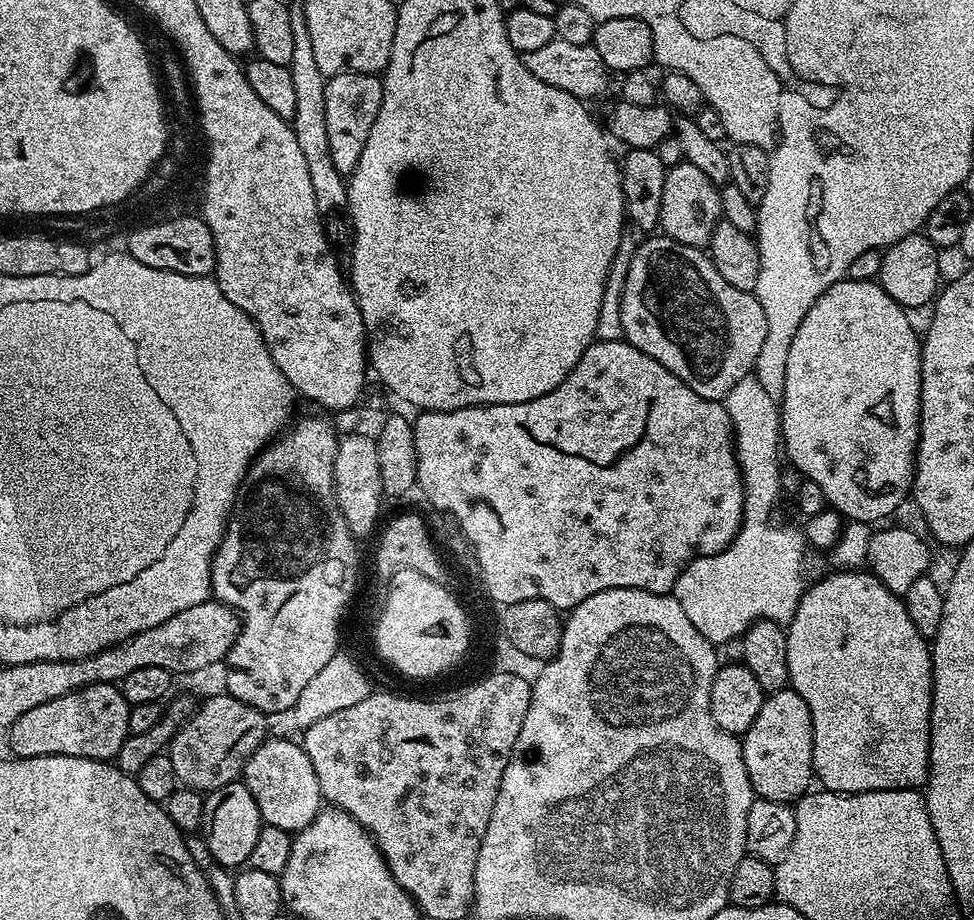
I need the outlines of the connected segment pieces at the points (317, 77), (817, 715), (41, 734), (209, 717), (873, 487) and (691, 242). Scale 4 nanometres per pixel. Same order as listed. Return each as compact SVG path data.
M303 3L288 4L290 31L294 33L294 54L287 64L290 78L294 82L294 118L290 121L294 138L306 157L306 166L310 169L310 182L314 185L314 203L318 205L318 214L324 227L326 238L332 243L336 259L352 256L352 219L348 205L348 186L345 173L334 166L330 158L330 141L326 139L326 77L318 70L318 61L314 59L314 46L310 46L310 30L306 30L306 14Z
M832 570L817 584L809 583L798 602L794 618L786 625L786 662L789 685L810 706L812 719L812 770L821 789L829 792L877 792L899 788L923 789L928 783L930 754L930 718L932 717L932 649L929 641L910 622L906 606L899 595L891 592L868 570Z
M91 684L70 694L62 694L62 698L54 698L54 702L42 702L42 706L34 706L34 710L22 714L18 722L14 722L7 728L8 748L12 751L9 753L21 760L35 756L77 756L91 760L111 761L130 735L129 707L116 684Z
M221 694L212 696L193 711L192 717L172 736L166 754L174 766L177 781L183 787L207 794L240 780L246 762L254 750L263 744L268 731L268 717L238 698Z
M842 279L826 294L810 306L810 314L802 318L802 326L798 326L798 334L794 334L794 342L790 342L790 358L784 360L784 399L780 413L780 434L782 452L801 473L803 479L818 482L822 486L822 494L826 494L829 505L844 515L848 520L873 522L888 516L900 503L909 499L912 491L912 473L916 471L916 443L920 437L920 346L922 343L918 332L912 329L908 321L909 313L901 304L894 302L890 294L876 280Z
M687 162L672 164L666 174L666 186L662 186L662 214L660 228L663 235L674 242L682 242L691 248L707 249L717 224L722 219L720 188L698 166Z

